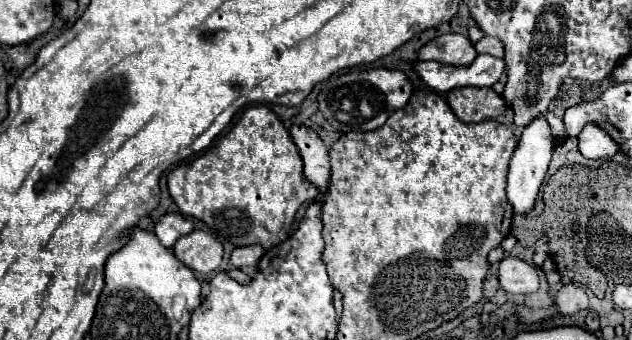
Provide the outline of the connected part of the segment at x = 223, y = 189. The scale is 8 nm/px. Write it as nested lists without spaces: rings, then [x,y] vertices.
[[[264,105],[248,107],[236,121],[236,125],[224,137],[220,137],[214,147],[210,147],[196,159],[176,165],[168,173],[168,191],[182,215],[204,221],[220,239],[226,239],[236,247],[258,243],[266,251],[288,239],[298,207],[318,197],[314,185],[310,185],[302,175],[302,157],[290,133],[276,117],[276,113]]]

